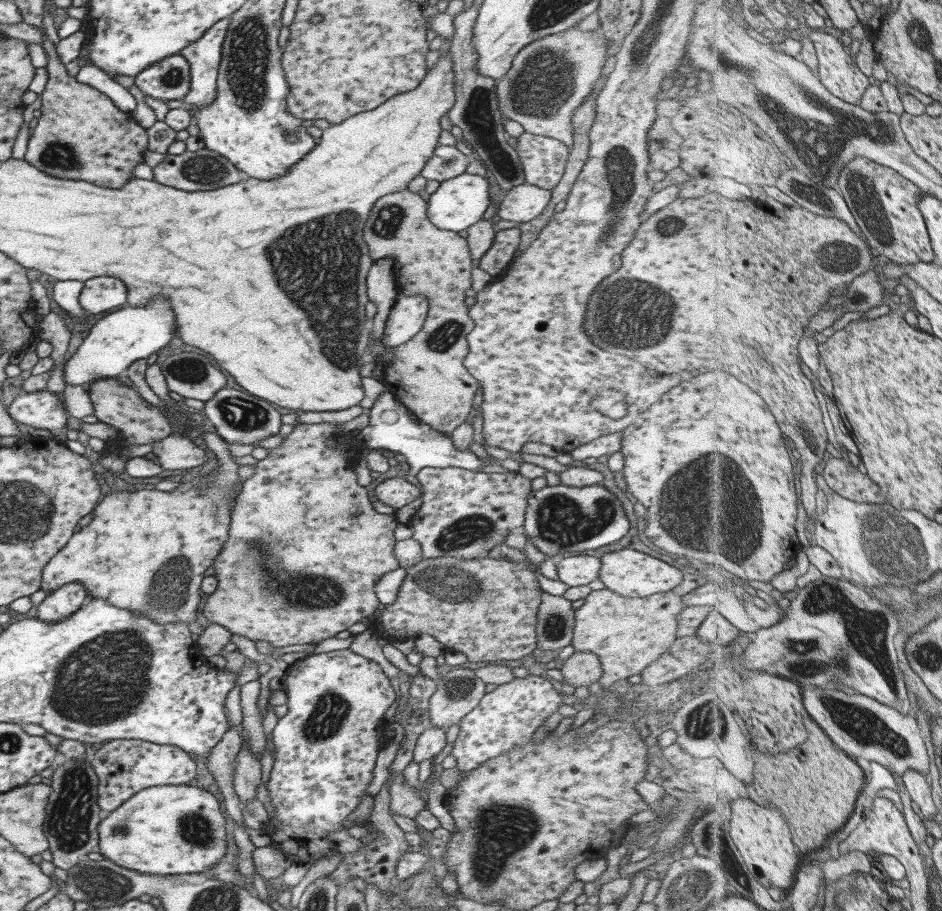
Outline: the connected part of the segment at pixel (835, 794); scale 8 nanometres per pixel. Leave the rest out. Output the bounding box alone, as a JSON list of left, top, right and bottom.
[750,718,865,853]

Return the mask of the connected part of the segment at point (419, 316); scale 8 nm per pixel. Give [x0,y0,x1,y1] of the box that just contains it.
[383,294,429,348]

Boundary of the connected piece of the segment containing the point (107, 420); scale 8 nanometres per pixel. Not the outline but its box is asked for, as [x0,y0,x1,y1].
[86,379,171,448]

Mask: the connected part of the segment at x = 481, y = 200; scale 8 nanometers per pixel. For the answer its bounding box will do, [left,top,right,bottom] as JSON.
[426,172,489,233]

